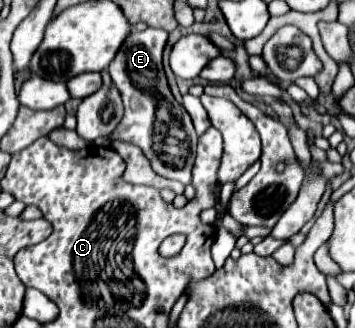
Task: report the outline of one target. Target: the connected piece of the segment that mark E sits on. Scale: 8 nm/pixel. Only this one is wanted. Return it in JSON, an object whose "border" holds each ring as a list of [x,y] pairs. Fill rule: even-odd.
{"border":[[[146,29],[146,31],[132,31],[128,35],[128,39],[124,41],[124,45],[120,47],[116,59],[110,63],[110,77],[114,81],[114,87],[120,91],[122,101],[124,101],[124,117],[118,123],[118,127],[112,131],[110,135],[110,145],[116,141],[126,141],[132,145],[138,145],[144,155],[150,159],[154,171],[166,179],[176,179],[184,185],[190,183],[190,171],[194,165],[194,155],[196,155],[196,133],[194,133],[194,125],[190,115],[186,113],[186,109],[178,103],[178,117],[174,117],[176,111],[170,113],[170,123],[180,121],[178,129],[172,129],[170,123],[166,123],[164,129],[164,117],[160,117],[160,109],[162,107],[174,107],[176,99],[170,93],[166,75],[164,75],[164,67],[162,67],[162,51],[166,45],[168,33],[162,29]],[[146,83],[146,89],[144,89]],[[172,131],[182,131],[184,135],[180,137],[172,137]],[[170,141],[178,141],[178,143],[170,143]]]}

